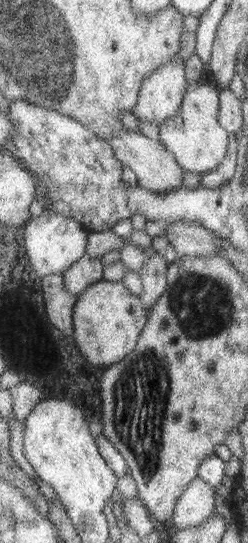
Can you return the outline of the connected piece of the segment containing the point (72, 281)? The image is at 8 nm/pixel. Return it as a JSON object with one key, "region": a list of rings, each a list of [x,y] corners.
{"region":[[[86,254],[69,271],[65,271],[63,275],[65,275],[65,287],[71,293],[79,296],[92,284],[105,279],[105,264],[103,264],[101,257],[89,257]]]}

